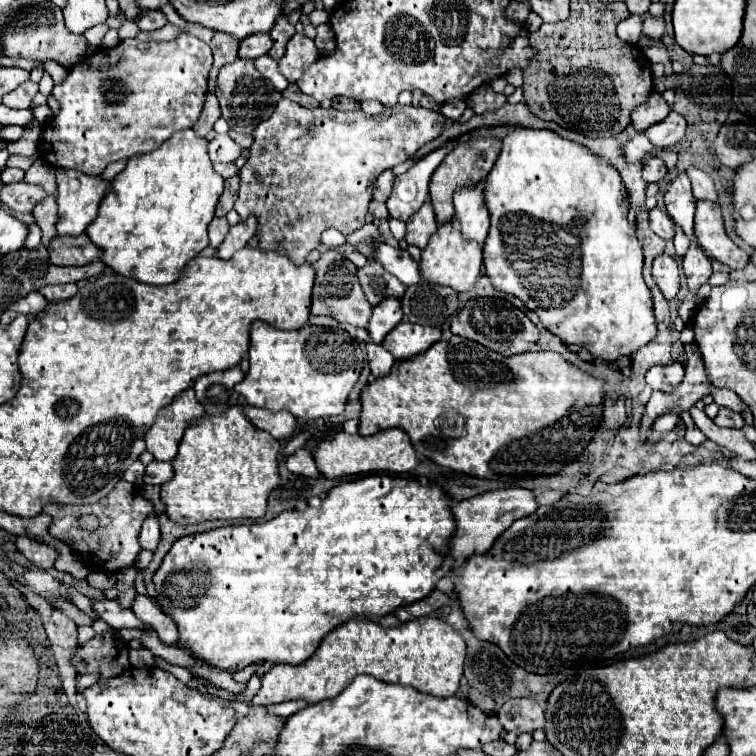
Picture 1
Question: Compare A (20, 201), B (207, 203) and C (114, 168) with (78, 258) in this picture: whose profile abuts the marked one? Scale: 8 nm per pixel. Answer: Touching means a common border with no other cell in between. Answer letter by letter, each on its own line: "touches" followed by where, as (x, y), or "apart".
A: apart
B: touches (95, 244)
C: apart

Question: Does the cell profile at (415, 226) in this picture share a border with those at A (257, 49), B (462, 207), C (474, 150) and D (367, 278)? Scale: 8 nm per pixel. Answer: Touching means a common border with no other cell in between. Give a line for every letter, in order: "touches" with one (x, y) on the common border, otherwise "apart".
A: apart
B: apart
C: touches (433, 211)
D: apart

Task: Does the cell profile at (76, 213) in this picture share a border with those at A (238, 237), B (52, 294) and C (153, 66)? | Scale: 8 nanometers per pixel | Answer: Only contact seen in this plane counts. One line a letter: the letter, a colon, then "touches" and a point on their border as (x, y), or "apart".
A: apart
B: apart
C: touches (78, 170)

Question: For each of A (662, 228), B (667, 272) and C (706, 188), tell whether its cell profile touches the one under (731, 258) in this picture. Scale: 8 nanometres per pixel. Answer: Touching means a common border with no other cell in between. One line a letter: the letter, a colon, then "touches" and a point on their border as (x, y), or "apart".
A: apart
B: apart
C: touches (707, 199)

